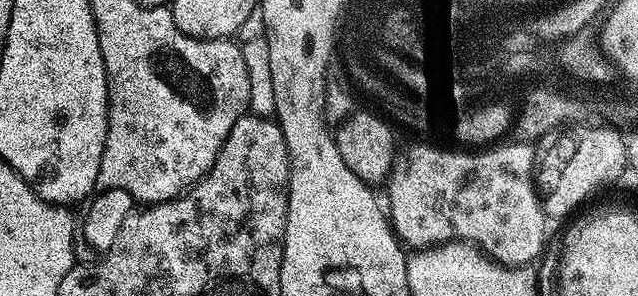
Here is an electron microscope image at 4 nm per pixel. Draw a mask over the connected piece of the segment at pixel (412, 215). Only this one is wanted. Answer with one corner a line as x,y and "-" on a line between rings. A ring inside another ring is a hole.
531,143
503,144
482,151
463,151
467,153
438,149
435,145
415,145
404,161
396,160
385,188
389,220
400,242
407,247
412,245
412,250
422,251
448,244
452,239
462,239
474,243
492,262
503,267
527,267
530,261
537,260
547,245
549,224
537,188
537,149

